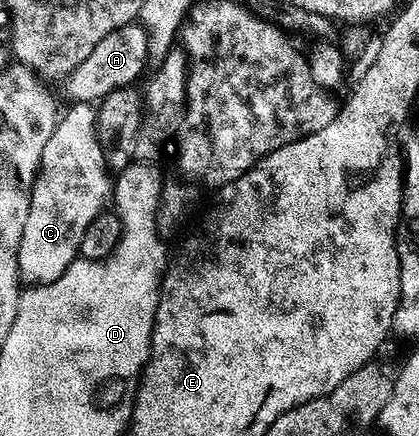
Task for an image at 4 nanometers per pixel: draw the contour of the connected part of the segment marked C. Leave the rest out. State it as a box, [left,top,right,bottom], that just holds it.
[19,102,114,286]

